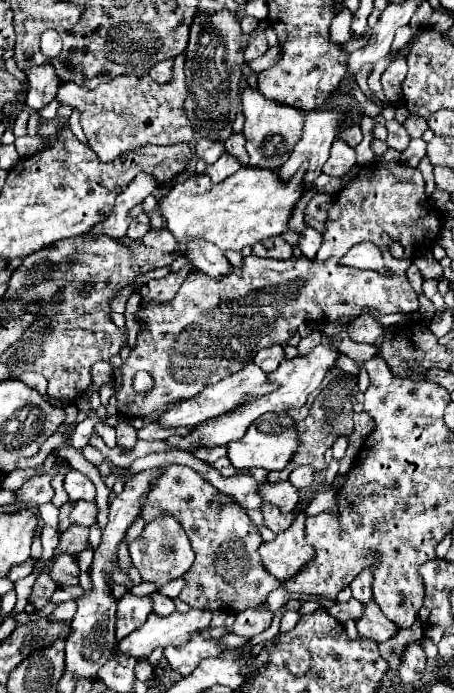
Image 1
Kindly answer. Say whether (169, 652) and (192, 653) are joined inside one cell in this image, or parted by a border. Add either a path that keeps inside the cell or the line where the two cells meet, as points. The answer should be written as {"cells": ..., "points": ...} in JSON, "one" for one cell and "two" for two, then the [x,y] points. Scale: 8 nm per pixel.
{"cells":"one","points":[[183,658]]}

